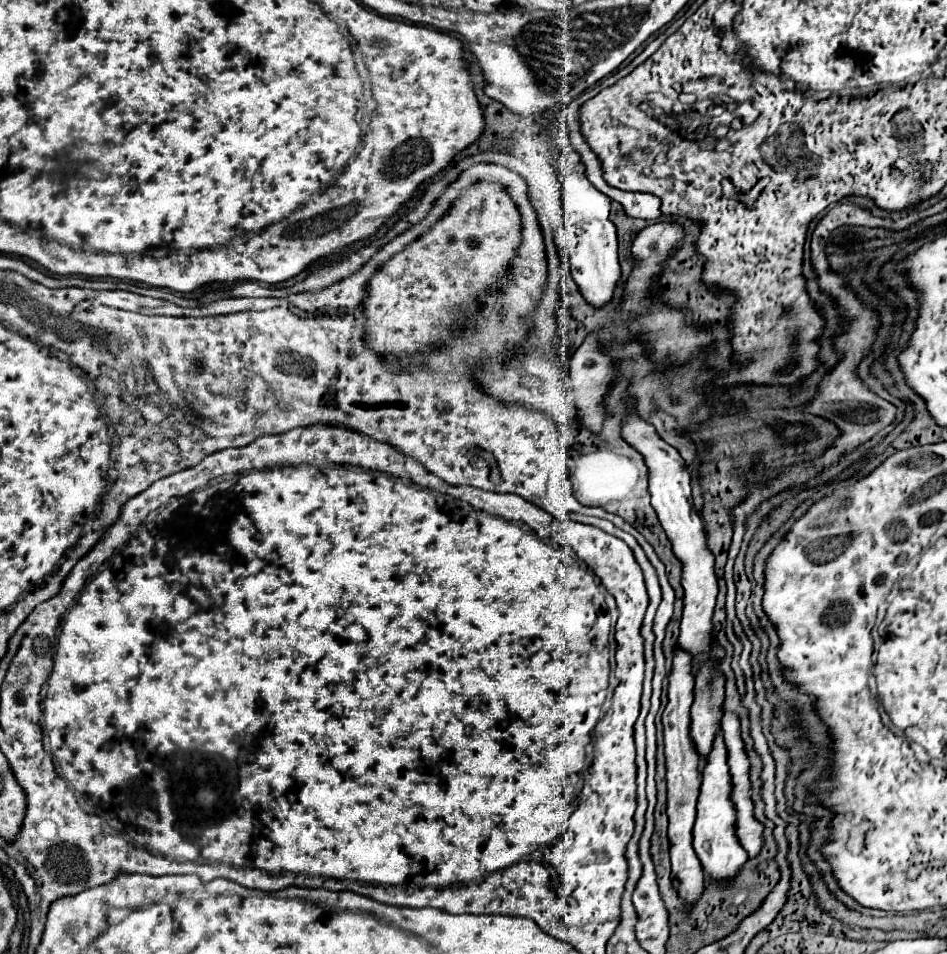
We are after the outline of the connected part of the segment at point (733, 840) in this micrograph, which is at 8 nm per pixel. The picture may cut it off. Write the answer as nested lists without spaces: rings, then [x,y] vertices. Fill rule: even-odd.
[[[719,727],[711,751],[705,757],[703,773],[701,773],[701,793],[697,801],[697,819],[693,827],[693,843],[695,843],[695,853],[699,859],[703,859],[703,869],[709,875],[719,875],[719,879],[725,879],[727,875],[733,875],[739,871],[743,861],[747,861],[747,851],[739,843],[739,837],[735,833],[737,825],[737,809],[735,803],[731,803],[731,773],[727,765],[727,747],[723,741],[723,729]]]

